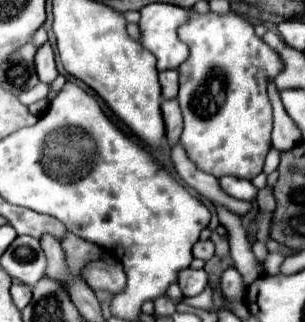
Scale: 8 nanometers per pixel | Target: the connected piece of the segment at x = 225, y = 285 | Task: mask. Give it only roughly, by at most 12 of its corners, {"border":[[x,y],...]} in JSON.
{"border":[[236,268],[224,270],[220,288],[228,300],[242,300],[246,286]]}

